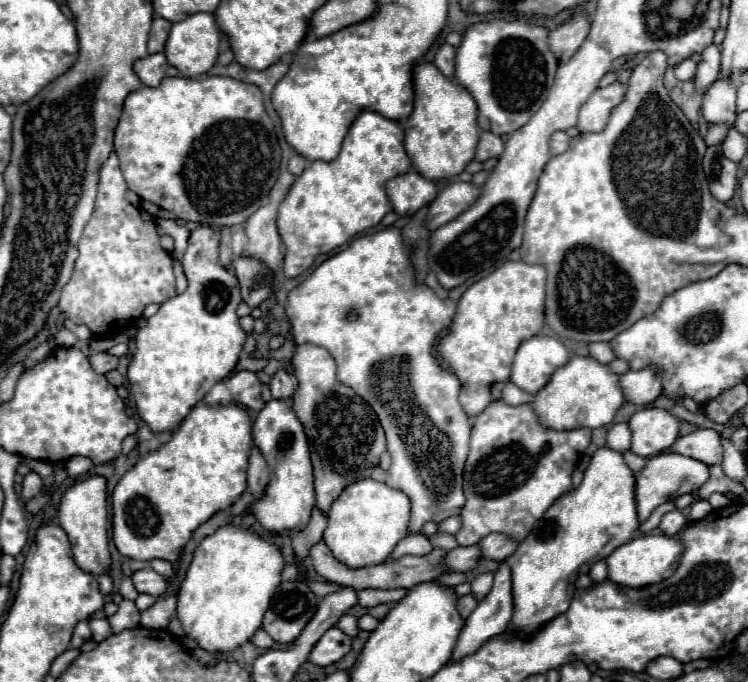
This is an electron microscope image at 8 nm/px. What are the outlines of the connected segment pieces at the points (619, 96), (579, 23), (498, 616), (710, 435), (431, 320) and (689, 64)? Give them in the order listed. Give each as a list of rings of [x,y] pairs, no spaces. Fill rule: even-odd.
[[[619,82],[609,84],[607,88],[595,90],[589,100],[579,110],[579,132],[601,132],[609,120],[611,110],[623,100],[625,86]]]
[[[575,14],[567,24],[549,32],[549,48],[557,54],[559,62],[567,62],[585,42],[589,34],[589,20],[585,14]]]
[[[505,562],[499,564],[497,572],[495,572],[495,582],[493,582],[493,588],[491,592],[479,602],[479,606],[471,612],[471,616],[465,620],[465,626],[457,638],[457,644],[455,644],[455,650],[453,650],[453,662],[461,660],[465,654],[475,654],[489,638],[501,634],[507,630],[509,626],[509,620],[511,620],[511,614],[513,614],[513,596],[511,596],[511,572],[509,572],[509,566]]]
[[[699,428],[683,438],[677,438],[669,450],[705,462],[707,466],[721,464],[723,460],[721,436],[715,430],[707,430],[707,428]]]
[[[387,228],[387,230],[381,230],[381,232],[371,232],[371,234],[363,234],[359,238],[355,238],[345,250],[333,254],[331,258],[327,258],[321,266],[317,266],[309,278],[297,286],[295,290],[289,292],[289,298],[287,298],[287,314],[291,318],[291,334],[293,334],[293,340],[295,344],[303,344],[303,342],[309,342],[309,344],[319,344],[323,348],[329,350],[329,354],[333,356],[333,360],[337,362],[337,380],[351,386],[361,398],[365,398],[369,402],[369,406],[377,412],[379,416],[379,422],[385,430],[385,436],[387,436],[387,452],[391,456],[391,466],[387,470],[387,484],[391,488],[397,488],[397,490],[403,490],[409,498],[411,498],[411,520],[409,520],[409,530],[407,534],[421,534],[423,532],[423,524],[433,520],[433,522],[441,522],[449,516],[459,516],[461,512],[461,506],[465,506],[465,494],[463,494],[463,466],[465,466],[465,458],[467,458],[467,452],[469,452],[469,432],[471,432],[471,422],[469,422],[469,416],[465,414],[463,406],[459,404],[459,390],[461,390],[461,382],[459,378],[449,372],[449,370],[443,370],[439,366],[439,362],[435,360],[433,356],[433,348],[435,348],[435,342],[439,338],[439,332],[447,330],[451,324],[453,324],[453,314],[457,312],[457,304],[453,300],[439,300],[435,296],[435,292],[431,288],[427,288],[425,284],[413,284],[413,266],[409,262],[409,256],[407,256],[407,250],[403,246],[403,240],[401,240],[401,232],[399,228]],[[349,310],[355,310],[357,312],[357,320],[355,322],[349,322],[347,320],[347,312]],[[433,388],[439,388],[441,390],[441,398],[435,400],[431,396],[427,396]]]
[[[687,58],[685,62],[681,62],[681,64],[675,68],[675,76],[677,76],[677,80],[681,80],[681,82],[693,80],[693,78],[695,78],[695,72],[697,72],[697,62],[691,60],[691,58]]]

